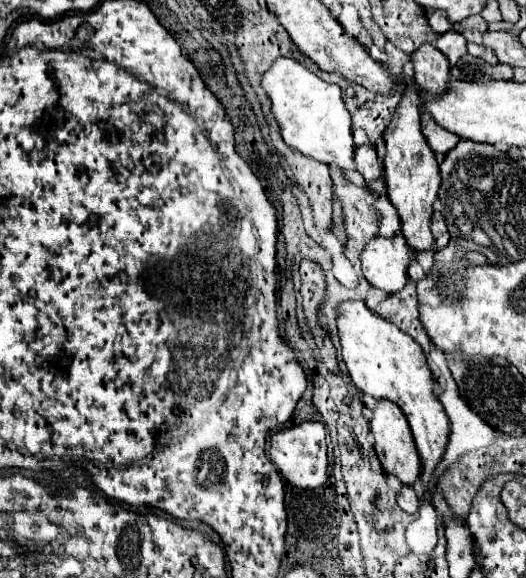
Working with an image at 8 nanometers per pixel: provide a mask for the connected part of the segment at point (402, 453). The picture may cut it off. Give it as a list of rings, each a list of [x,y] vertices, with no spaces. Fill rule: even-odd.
[[[380,399],[376,403],[376,407],[372,409],[372,419],[370,419],[370,431],[376,439],[374,449],[378,453],[378,459],[384,467],[386,473],[396,475],[402,483],[412,485],[416,481],[416,477],[420,475],[420,459],[416,457],[416,447],[412,441],[412,433],[408,429],[408,421],[402,413],[402,409],[398,405],[394,405],[392,401],[384,401]]]

